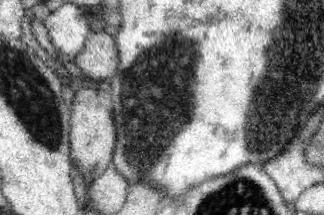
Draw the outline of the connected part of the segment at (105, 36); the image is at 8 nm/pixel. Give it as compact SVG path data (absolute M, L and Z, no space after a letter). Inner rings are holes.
M103 31L90 33L73 62L92 83L111 78L118 67L118 52L113 36Z

